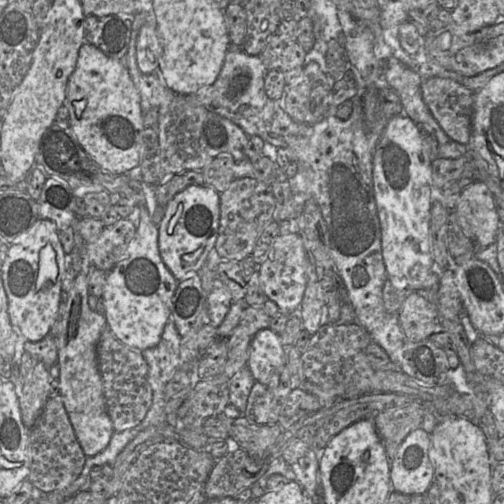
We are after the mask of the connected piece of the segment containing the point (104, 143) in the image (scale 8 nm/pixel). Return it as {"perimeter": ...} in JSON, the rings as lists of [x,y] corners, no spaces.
{"perimeter":[[[83,44],[78,52],[75,70],[66,87],[64,106],[69,112],[69,126],[82,148],[104,171],[124,174],[140,180],[139,165],[142,161],[142,140],[144,132],[141,97],[123,61],[111,59],[90,44]]]}

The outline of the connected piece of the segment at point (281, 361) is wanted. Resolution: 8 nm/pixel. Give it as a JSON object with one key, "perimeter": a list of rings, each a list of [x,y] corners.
{"perimeter":[[[261,329],[252,338],[247,366],[256,381],[269,383],[286,364],[286,347],[279,333]]]}

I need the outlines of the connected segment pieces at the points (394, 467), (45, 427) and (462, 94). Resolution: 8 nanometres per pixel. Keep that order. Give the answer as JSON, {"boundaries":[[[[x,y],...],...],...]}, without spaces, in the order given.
{"boundaries":[[[[422,428],[410,432],[390,461],[392,490],[405,495],[426,494],[434,481],[429,459],[430,435]]],[[[53,391],[33,425],[30,436],[30,473],[28,479],[42,493],[62,490],[72,484],[81,474],[87,456],[75,434],[63,400]]],[[[441,77],[423,79],[421,90],[427,107],[445,133],[458,143],[470,144],[477,91]]]]}

